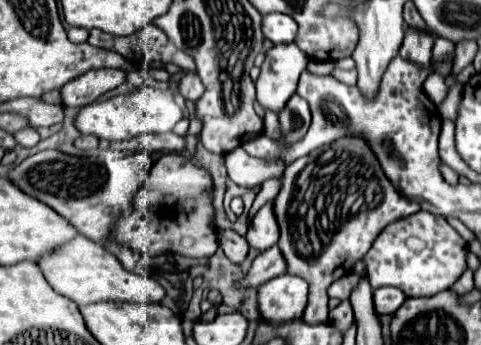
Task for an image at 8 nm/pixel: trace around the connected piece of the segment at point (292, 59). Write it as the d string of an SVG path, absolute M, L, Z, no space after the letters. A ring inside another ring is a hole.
M293 42L275 44L265 52L265 62L261 64L261 74L255 82L257 100L263 108L279 112L283 104L295 94L297 80L305 70L309 58Z

